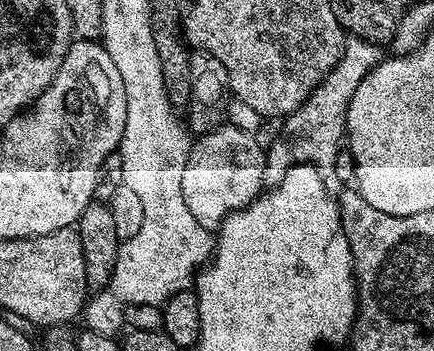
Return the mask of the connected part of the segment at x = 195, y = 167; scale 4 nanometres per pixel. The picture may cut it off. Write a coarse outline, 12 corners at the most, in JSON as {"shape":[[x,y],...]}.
{"shape":[[229,122],[191,145],[186,211],[211,232],[265,187],[266,151]]}

